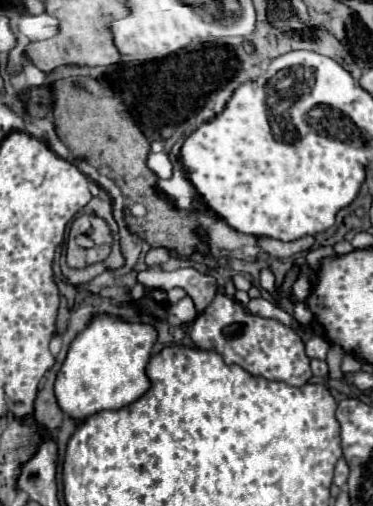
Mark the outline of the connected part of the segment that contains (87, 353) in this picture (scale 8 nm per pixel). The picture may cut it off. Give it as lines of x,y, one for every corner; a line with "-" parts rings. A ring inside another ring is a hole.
96,315
70,345
66,361
58,371
54,393
64,413
86,419
98,411
120,409
142,397
150,389
146,365
158,331
150,323
124,321
118,315

